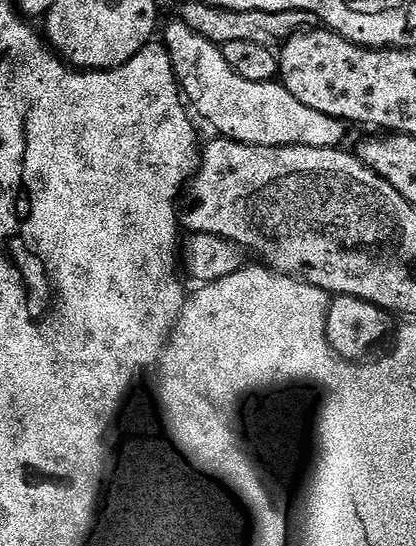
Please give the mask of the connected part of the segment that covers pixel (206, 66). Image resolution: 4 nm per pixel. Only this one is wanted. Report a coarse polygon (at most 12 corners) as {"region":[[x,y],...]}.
{"region":[[185,21],[162,29],[176,83],[221,138],[339,149],[349,126],[250,83]]}

